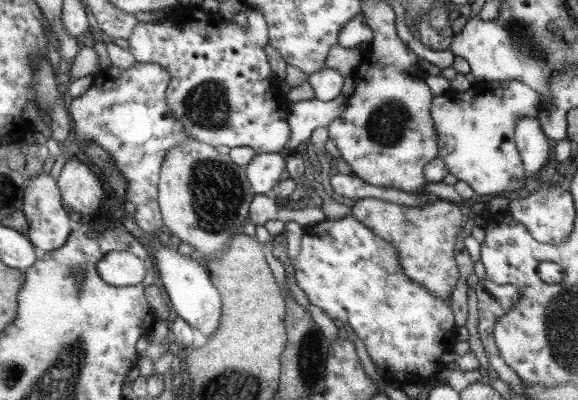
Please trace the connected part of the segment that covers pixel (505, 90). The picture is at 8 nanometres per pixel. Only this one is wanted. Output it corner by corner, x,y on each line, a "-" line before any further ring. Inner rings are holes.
484,80
471,85
466,91
450,88
432,101
432,118
439,132
439,157
458,181
466,182
476,194
520,192
526,180
526,168
515,141
516,125
522,117
538,117
544,99
539,91
525,82

